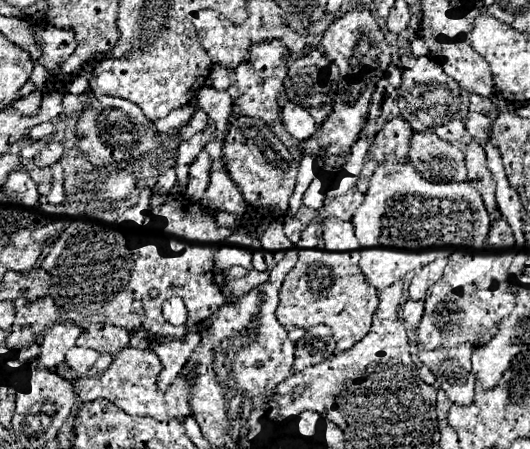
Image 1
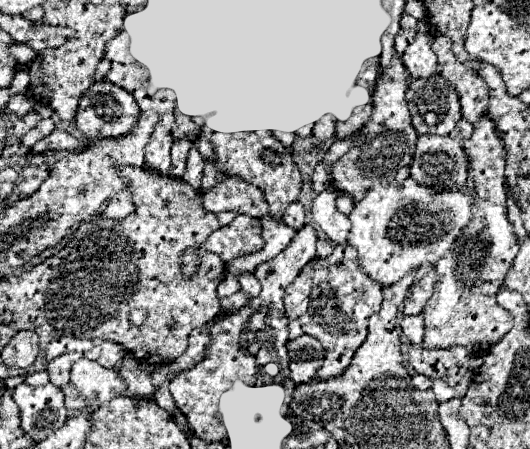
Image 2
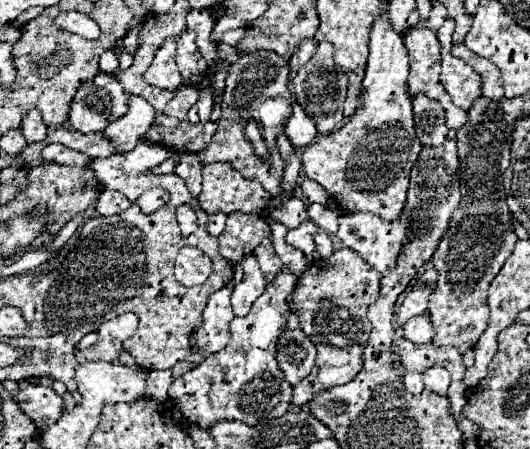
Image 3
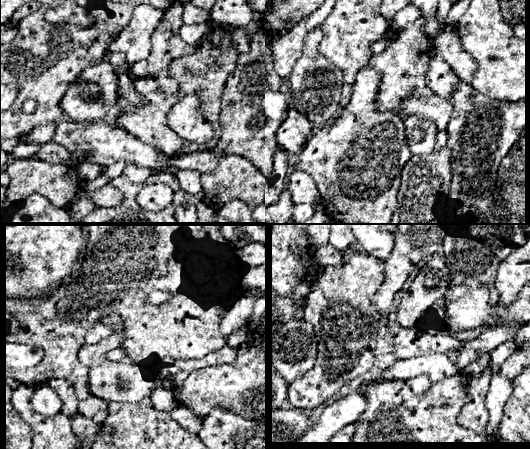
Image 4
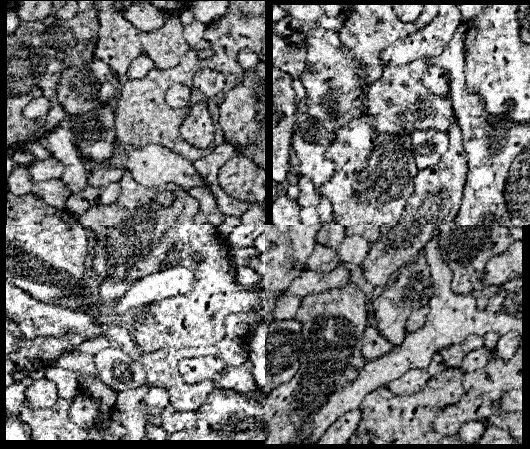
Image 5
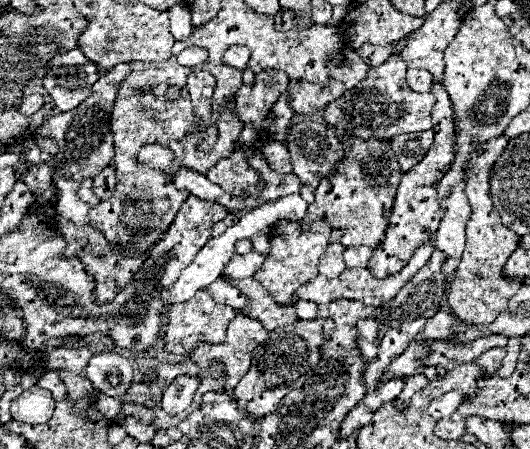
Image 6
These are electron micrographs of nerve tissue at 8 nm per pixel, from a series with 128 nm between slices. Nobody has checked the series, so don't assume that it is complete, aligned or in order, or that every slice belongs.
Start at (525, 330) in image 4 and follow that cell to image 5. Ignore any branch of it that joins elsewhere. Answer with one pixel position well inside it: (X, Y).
(506, 348)

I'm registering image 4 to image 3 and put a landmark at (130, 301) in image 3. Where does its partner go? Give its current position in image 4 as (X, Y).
(136, 302)

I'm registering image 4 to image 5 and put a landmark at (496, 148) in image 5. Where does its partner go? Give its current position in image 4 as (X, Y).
(482, 141)

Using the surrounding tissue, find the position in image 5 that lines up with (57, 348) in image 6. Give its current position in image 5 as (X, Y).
(62, 338)

